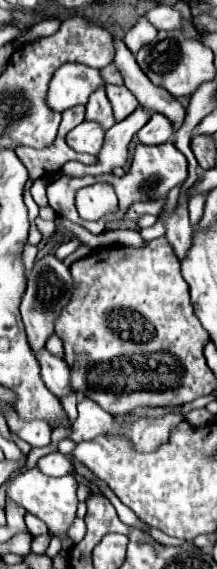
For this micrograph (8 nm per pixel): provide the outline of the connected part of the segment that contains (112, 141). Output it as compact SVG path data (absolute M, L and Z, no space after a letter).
M138 107L134 113L128 115L128 119L122 119L120 123L116 123L106 131L106 139L96 165L82 165L78 161L68 161L62 167L62 173L70 177L88 177L110 173L114 167L124 167L128 161L128 143L148 119L150 113L144 107Z

